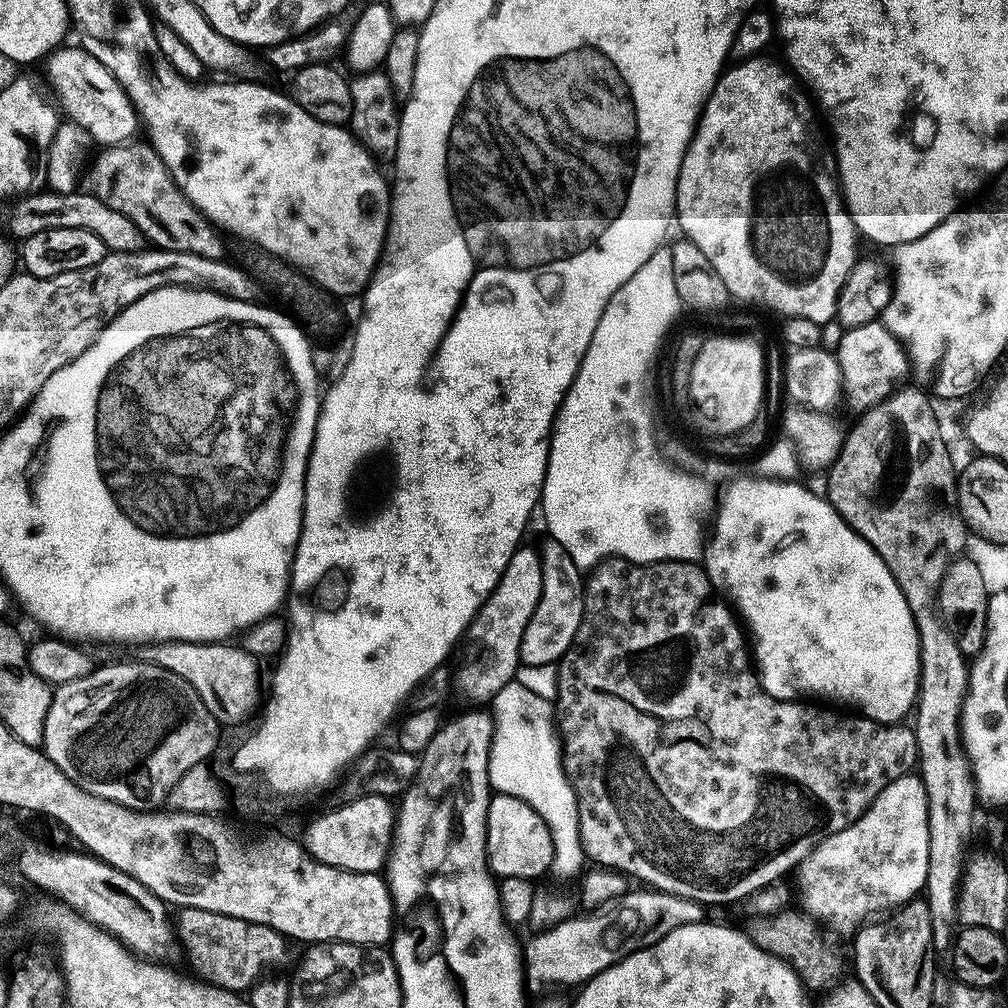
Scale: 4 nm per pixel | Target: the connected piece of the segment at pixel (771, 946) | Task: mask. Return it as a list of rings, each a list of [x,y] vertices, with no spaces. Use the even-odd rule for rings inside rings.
[[[781,910],[771,916],[756,916],[753,924],[746,928],[756,944],[767,952],[773,952],[796,971],[809,989],[824,988],[832,990],[841,983],[840,975],[844,972],[844,948],[832,932],[827,932],[825,925],[815,916],[803,910],[788,912]]]

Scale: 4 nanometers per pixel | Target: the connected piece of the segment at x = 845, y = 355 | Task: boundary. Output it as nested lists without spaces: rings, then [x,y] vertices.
[[[883,322],[849,328],[843,335],[840,349],[835,349],[834,352],[837,362],[840,363],[843,391],[847,395],[849,392],[860,408],[883,405],[905,383],[903,380],[907,378],[908,372],[910,376],[910,361],[904,345]]]

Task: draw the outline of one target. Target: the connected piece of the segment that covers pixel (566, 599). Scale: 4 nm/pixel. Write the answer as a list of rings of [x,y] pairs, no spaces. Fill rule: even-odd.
[[[548,538],[545,541],[542,544],[542,598],[526,626],[526,634],[522,634],[520,647],[521,665],[529,664],[532,668],[540,668],[543,664],[555,665],[561,660],[574,642],[578,626],[584,621],[586,580],[582,570],[557,540]]]

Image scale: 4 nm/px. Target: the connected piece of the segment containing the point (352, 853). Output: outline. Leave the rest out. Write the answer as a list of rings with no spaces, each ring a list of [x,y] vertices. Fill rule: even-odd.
[[[360,794],[345,803],[309,826],[303,840],[306,851],[315,860],[347,872],[379,873],[387,865],[392,850],[397,809],[389,797],[371,794]]]

